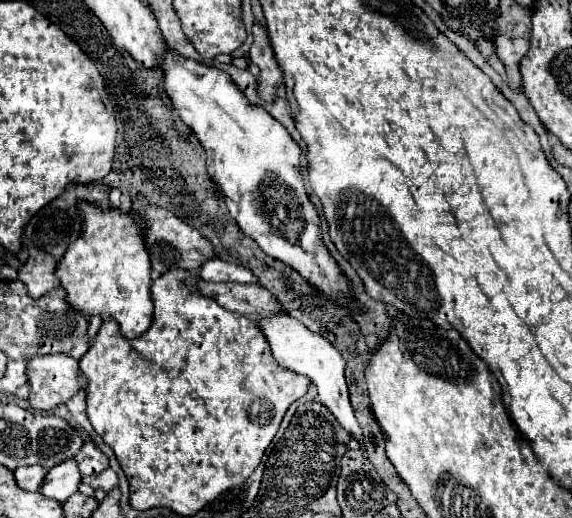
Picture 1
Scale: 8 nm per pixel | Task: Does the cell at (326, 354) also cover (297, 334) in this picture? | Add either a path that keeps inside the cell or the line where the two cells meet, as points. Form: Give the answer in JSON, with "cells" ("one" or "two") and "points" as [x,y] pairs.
{"cells":"one","points":[[309,349]]}

